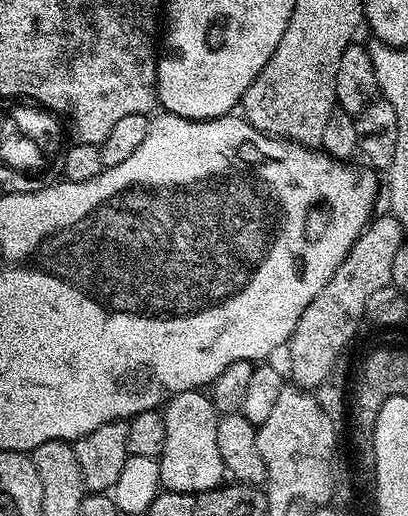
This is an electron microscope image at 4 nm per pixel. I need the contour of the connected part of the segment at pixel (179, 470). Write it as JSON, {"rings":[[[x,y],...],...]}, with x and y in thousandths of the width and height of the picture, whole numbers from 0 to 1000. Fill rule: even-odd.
{"rings":[[[493,754],[451,758],[412,773],[402,783],[400,802],[409,847],[390,884],[397,946],[480,963],[498,952],[544,942],[549,928],[542,926],[554,926],[556,915],[547,886],[537,886],[537,798],[527,793],[520,771]]]}

